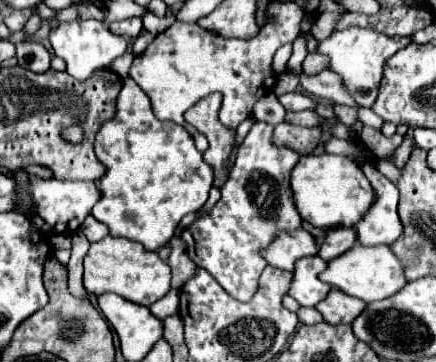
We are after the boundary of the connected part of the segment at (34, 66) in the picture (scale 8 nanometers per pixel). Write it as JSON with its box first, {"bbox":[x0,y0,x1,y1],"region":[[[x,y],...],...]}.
{"bbox":[16,42,50,72],"region":[[[16,42],[16,58],[18,66],[32,72],[46,72],[50,68],[50,52],[38,42]]]}

